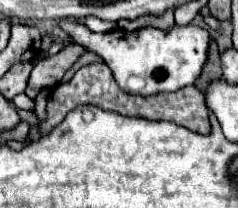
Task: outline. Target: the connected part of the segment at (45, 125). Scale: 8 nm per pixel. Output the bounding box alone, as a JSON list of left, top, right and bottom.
[41,62,211,134]

